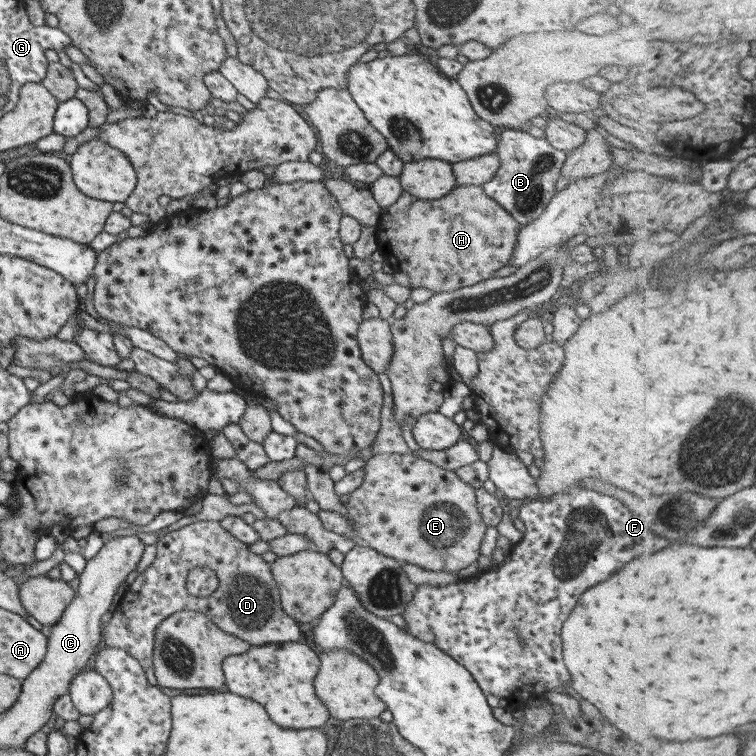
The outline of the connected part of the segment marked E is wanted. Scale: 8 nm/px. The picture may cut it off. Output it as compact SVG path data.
M411 452L373 455L362 468L362 482L349 493L344 504L345 512L353 522L352 531L367 547L401 563L435 572L456 572L479 558L486 524L477 512L474 489L460 480L454 471L441 468Z

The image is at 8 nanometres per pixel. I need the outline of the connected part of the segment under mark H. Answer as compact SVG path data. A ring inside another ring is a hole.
M456 185L449 193L435 200L419 200L407 192L402 192L391 206L380 209L380 218L375 227L376 250L384 258L384 262L387 262L393 271L406 274L410 287L427 288L434 293L454 291L477 284L509 264L520 228L500 204L482 191L481 185Z

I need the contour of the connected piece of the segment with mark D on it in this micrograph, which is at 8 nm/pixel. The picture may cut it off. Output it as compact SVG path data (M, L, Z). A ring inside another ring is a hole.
M196 521L190 524L187 524L177 530L172 530L167 532L164 535L161 535L155 544L156 554L153 558L153 561L141 572L137 573L133 582L129 584L129 586L125 589L124 595L119 599L119 602L112 608L111 620L107 622L107 624L102 625L102 642L103 646L109 646L109 648L119 648L119 650L123 650L123 652L127 652L131 658L135 658L137 662L139 662L139 666L143 668L143 674L145 674L145 678L147 678L149 684L157 685L155 674L153 672L153 639L155 639L155 627L157 624L173 614L173 612L177 612L180 610L189 610L190 608L193 611L201 611L204 616L207 616L219 629L231 634L235 635L235 637L249 643L249 646L259 646L264 644L271 643L283 643L283 642L291 642L302 640L301 633L299 632L299 628L297 626L297 622L293 621L289 616L286 616L285 612L283 612L280 606L279 592L277 590L277 586L275 586L275 582L273 582L273 576L271 576L271 570L269 570L269 563L262 560L259 554L251 553L247 548L247 544L243 544L243 542L239 542L239 540L235 540L235 536L231 536L231 533L224 528L221 528L219 521ZM197 566L205 566L213 569L215 572L215 577L217 577L217 588L209 596L205 596L205 598L194 598L187 592L187 588L185 588L185 577L187 577L187 573L193 567Z

